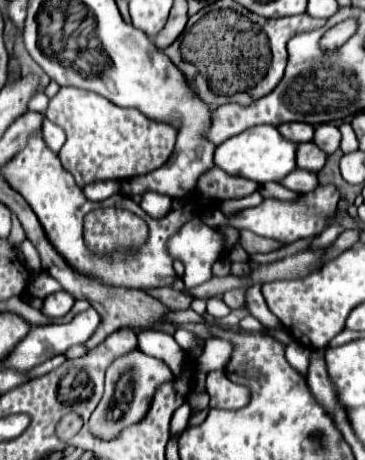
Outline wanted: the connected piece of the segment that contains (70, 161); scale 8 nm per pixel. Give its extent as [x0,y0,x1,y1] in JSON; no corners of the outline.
[45,87,177,187]

